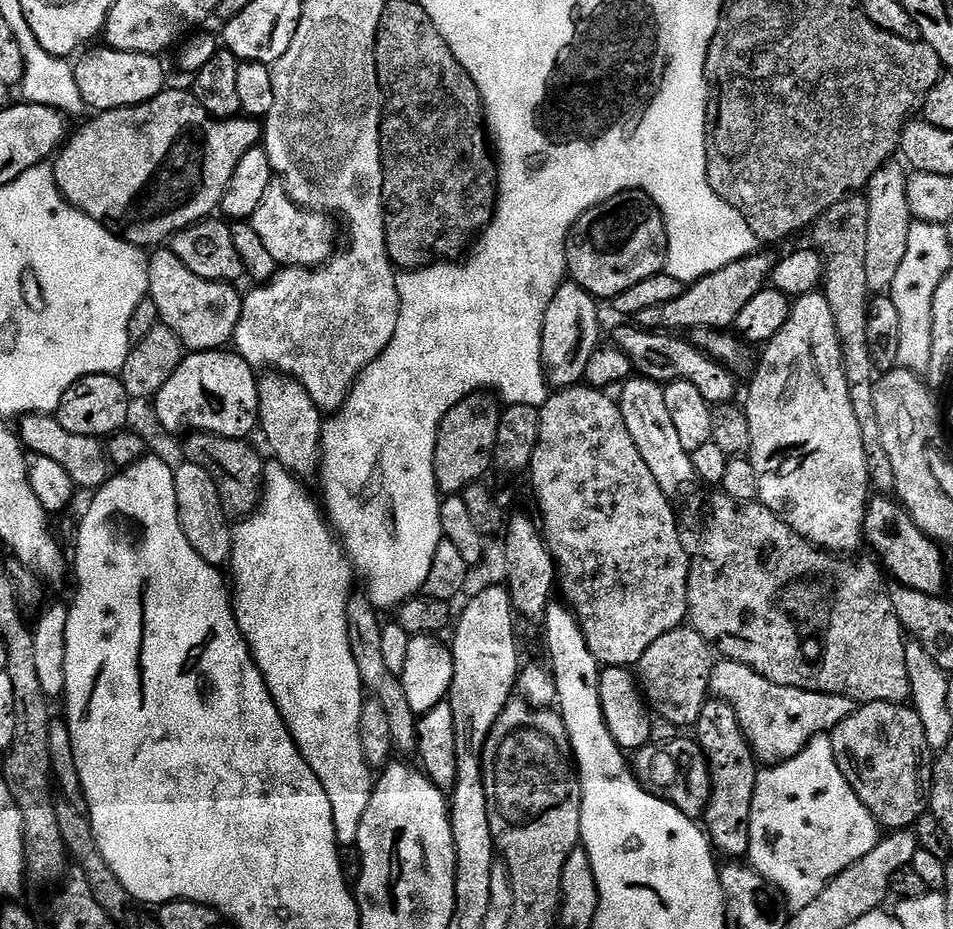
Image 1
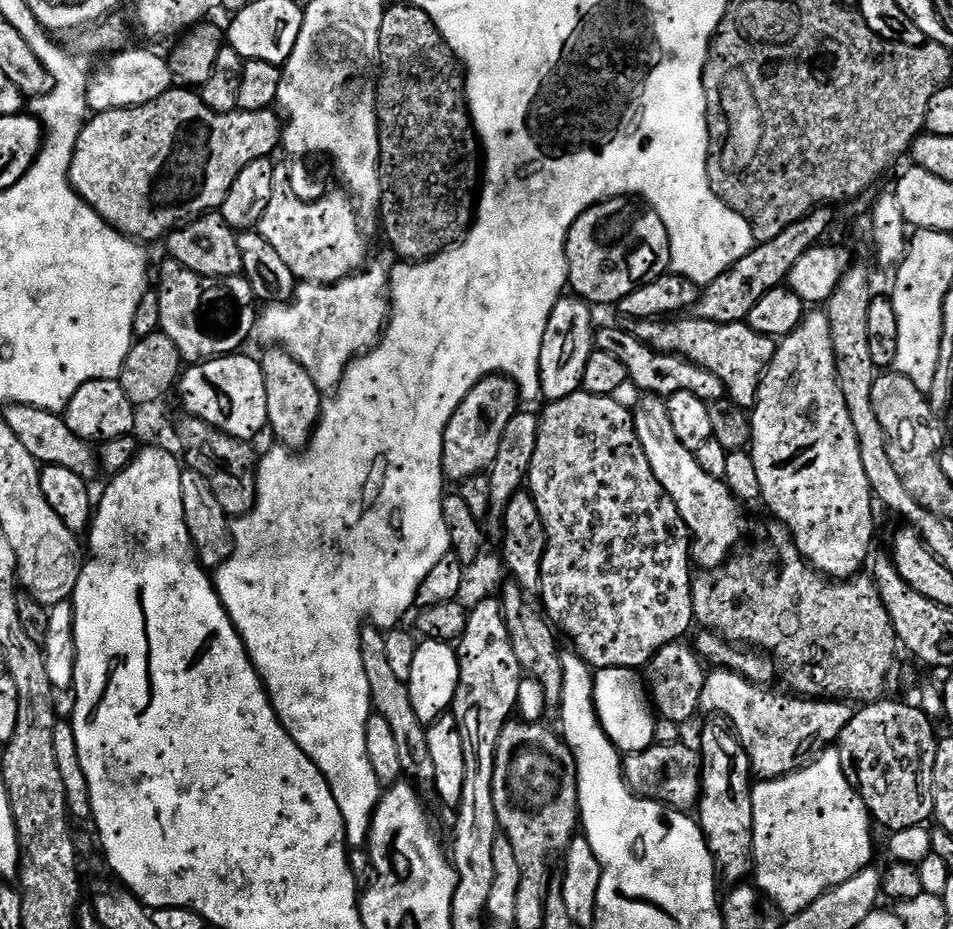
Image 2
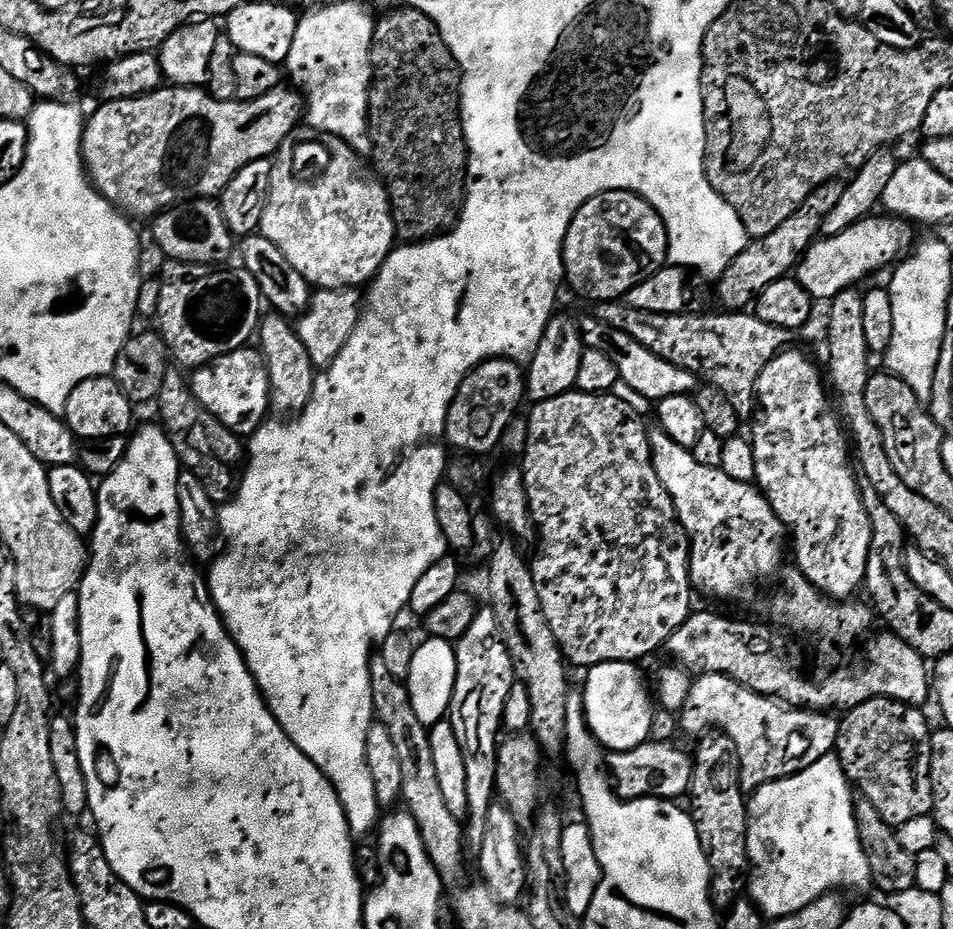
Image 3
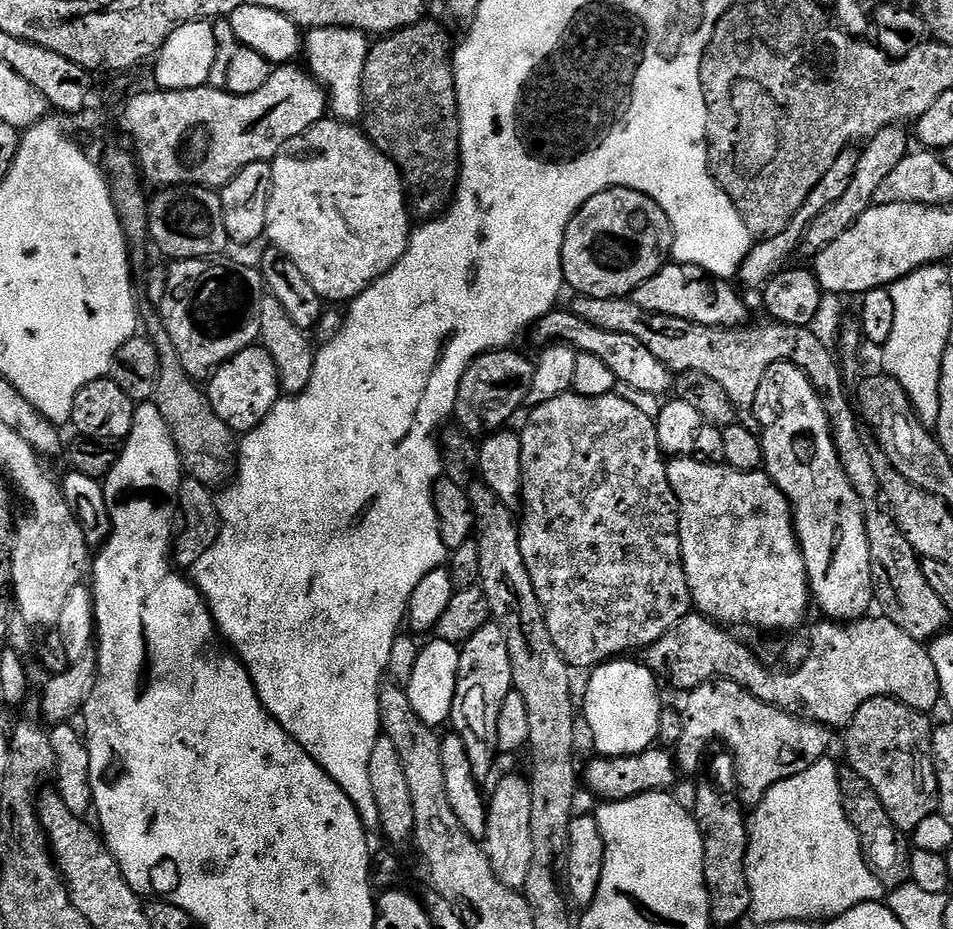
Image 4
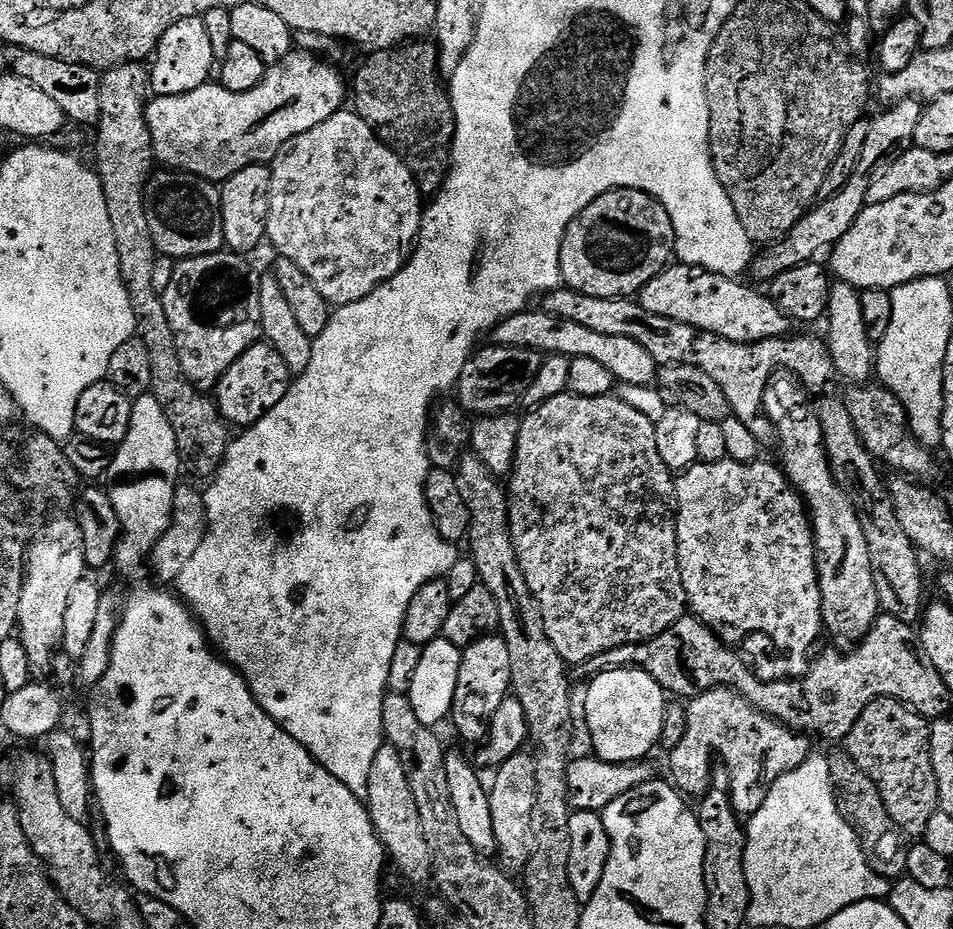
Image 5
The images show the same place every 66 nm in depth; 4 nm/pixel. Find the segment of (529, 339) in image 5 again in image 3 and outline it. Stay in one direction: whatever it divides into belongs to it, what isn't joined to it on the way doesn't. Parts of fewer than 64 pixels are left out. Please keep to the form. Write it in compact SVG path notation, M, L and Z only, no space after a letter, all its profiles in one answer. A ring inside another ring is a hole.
M588 314L585 320L579 321L579 326L580 335L584 338L584 347L607 354L614 361L614 366L618 366L620 384L632 392L637 392L642 399L659 402L675 396L687 396L697 391L698 378L693 372L666 362L666 358L658 358L658 354L650 354L650 350L646 350L642 342L634 342L630 334L622 334L622 330L606 326L606 322L599 320L596 315Z

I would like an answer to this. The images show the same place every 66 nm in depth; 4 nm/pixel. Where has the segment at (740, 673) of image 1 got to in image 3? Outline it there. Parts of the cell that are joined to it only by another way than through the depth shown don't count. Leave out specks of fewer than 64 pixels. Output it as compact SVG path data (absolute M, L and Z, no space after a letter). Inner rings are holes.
M715 672L705 676L696 676L692 681L690 698L686 698L682 711L679 713L681 729L689 732L692 738L699 738L706 732L725 732L734 742L738 754L740 769L740 787L745 793L757 792L770 782L778 782L782 778L790 778L818 762L818 758L833 755L836 739L840 733L840 720L826 712L814 712L807 708L791 708L782 704L775 696L763 696L728 676Z

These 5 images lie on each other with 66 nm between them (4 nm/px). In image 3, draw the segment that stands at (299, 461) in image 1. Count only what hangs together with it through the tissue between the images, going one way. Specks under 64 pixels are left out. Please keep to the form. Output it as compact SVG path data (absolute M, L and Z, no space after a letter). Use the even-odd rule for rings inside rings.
M268 314L261 319L258 329L258 351L261 356L264 357L266 362L266 370L268 371L268 377L270 378L270 390L272 391L272 398L270 401L271 407L276 408L280 412L292 412L288 414L298 414L308 405L310 398L312 397L312 391L314 390L314 382L318 375L318 369L313 364L310 358L310 350L306 350L306 346L302 342L299 331L295 327L290 325L289 317L281 316L279 314Z

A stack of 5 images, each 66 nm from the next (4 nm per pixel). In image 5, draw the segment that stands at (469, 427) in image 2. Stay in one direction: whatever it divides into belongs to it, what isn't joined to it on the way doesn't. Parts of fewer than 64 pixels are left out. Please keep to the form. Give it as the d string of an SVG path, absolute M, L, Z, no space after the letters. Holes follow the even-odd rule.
M499 346L477 347L473 351L472 357L466 362L466 366L460 375L458 385L458 403L464 407L464 411L469 414L475 414L477 417L491 416L493 414L504 414L515 404L519 405L523 401L526 390L530 382L534 382L534 374L538 374L540 369L541 353L531 352L525 348L502 348Z

